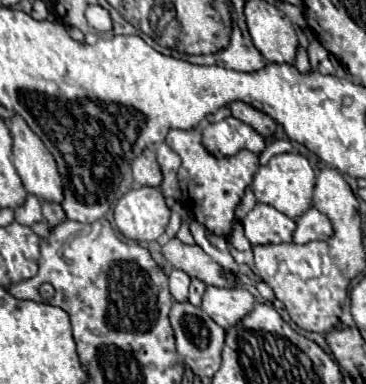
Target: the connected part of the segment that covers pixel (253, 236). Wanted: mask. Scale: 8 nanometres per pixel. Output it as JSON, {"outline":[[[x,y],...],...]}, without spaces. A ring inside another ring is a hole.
{"outline":[[[257,204],[243,220],[245,238],[251,246],[291,242],[295,222],[269,204]]]}

